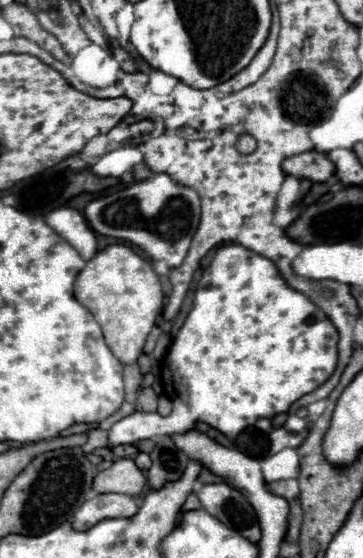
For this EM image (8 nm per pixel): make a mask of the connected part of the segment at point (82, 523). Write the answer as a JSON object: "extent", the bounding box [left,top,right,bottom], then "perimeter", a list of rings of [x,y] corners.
{"extent":[72,494,138,530],"perimeter":[[[98,494],[92,500],[86,500],[76,516],[72,518],[72,528],[88,530],[96,522],[106,518],[130,518],[138,512],[138,504],[132,496],[126,494]]]}

